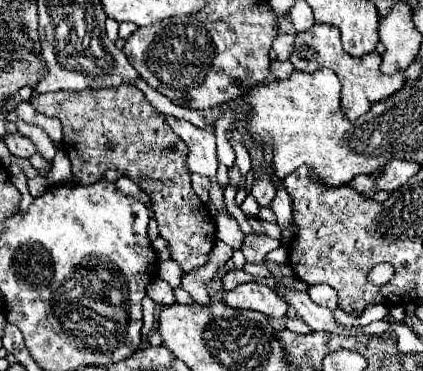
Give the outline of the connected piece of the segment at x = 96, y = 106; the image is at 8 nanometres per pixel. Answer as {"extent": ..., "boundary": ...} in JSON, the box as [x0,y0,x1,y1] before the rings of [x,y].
{"extent":[31,87,215,273],"boundary":[[[137,87],[41,93],[33,95],[31,105],[63,123],[63,151],[71,159],[75,183],[91,185],[109,169],[127,171],[151,197],[159,235],[169,243],[171,259],[177,261],[183,273],[191,273],[207,263],[215,245],[215,221],[199,197],[191,193],[189,169],[185,165],[187,147],[165,123],[165,115],[151,107]]]}

